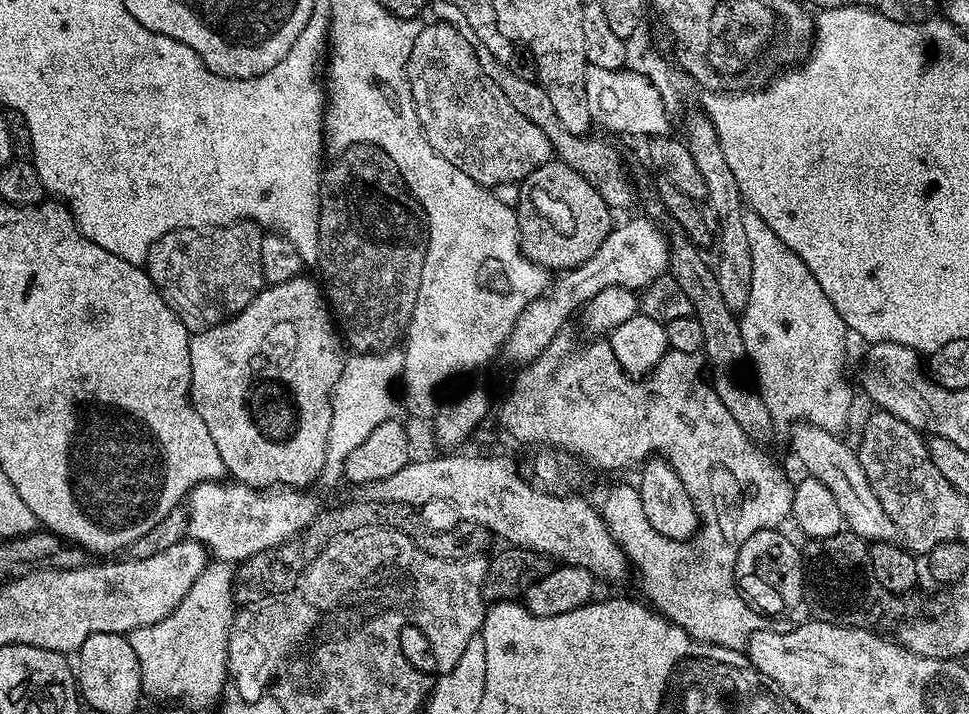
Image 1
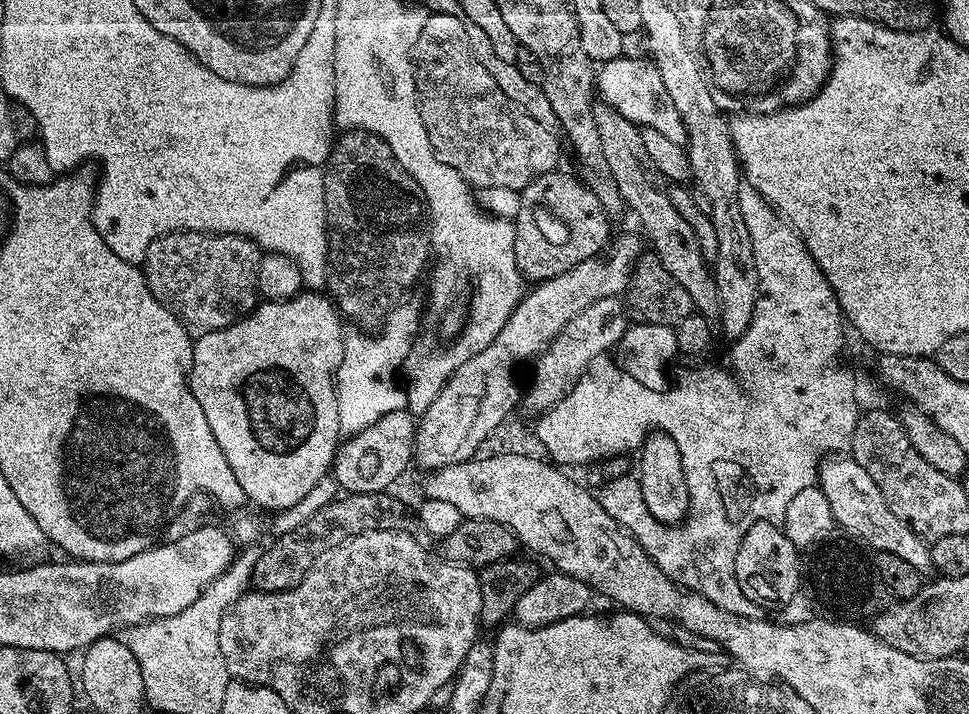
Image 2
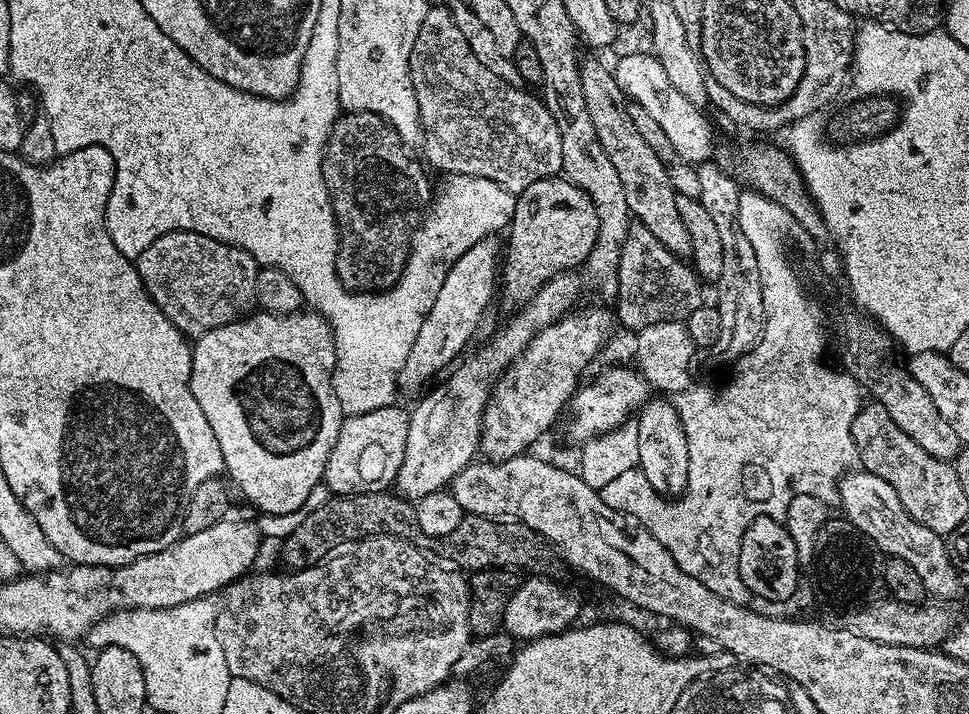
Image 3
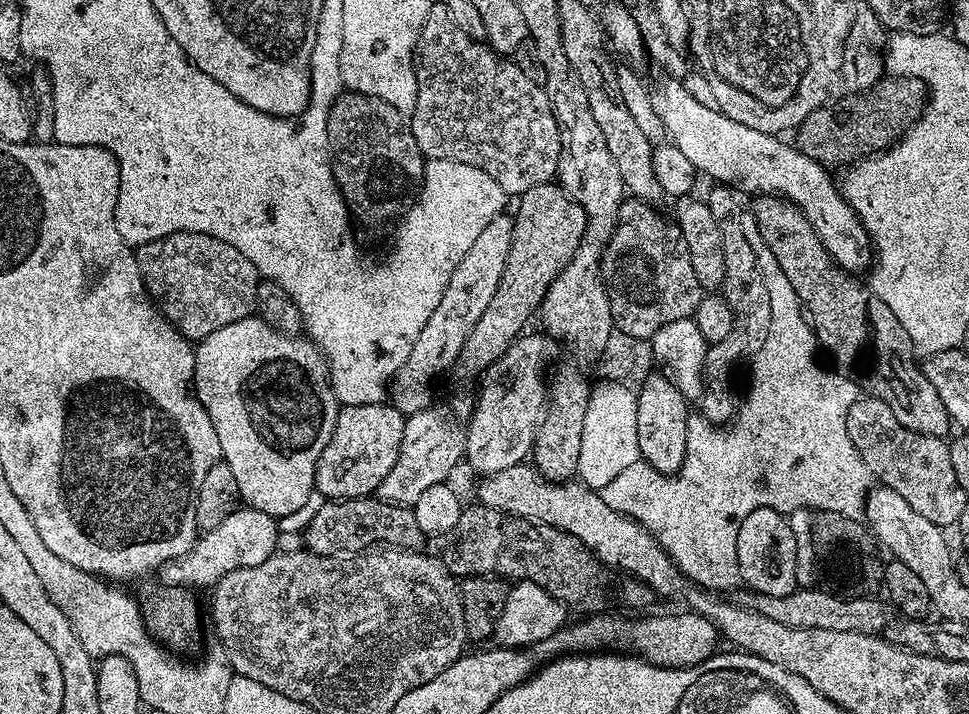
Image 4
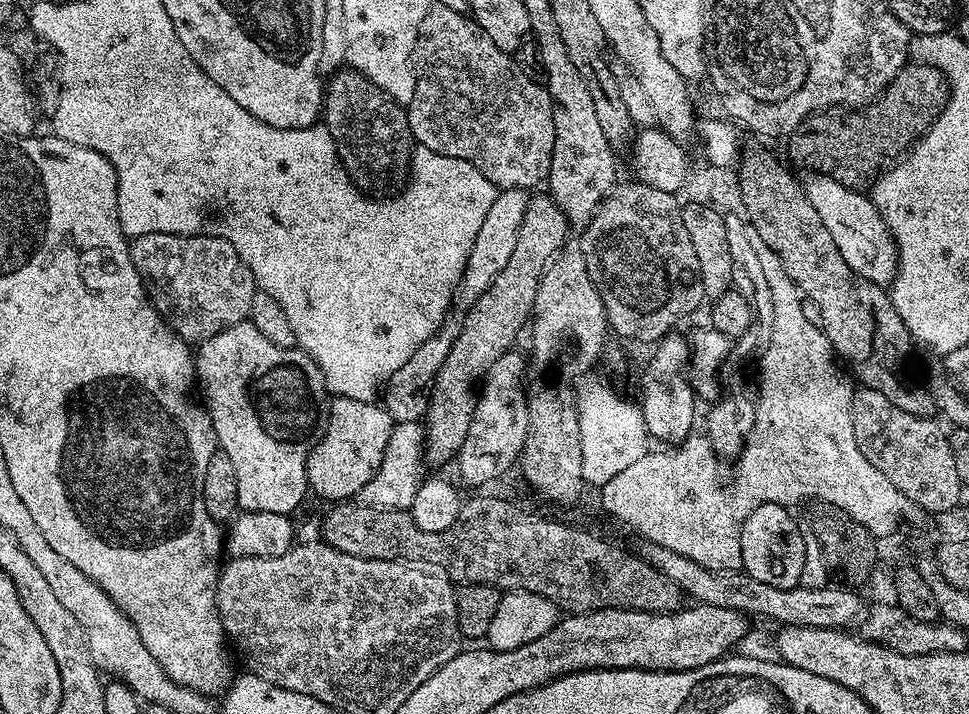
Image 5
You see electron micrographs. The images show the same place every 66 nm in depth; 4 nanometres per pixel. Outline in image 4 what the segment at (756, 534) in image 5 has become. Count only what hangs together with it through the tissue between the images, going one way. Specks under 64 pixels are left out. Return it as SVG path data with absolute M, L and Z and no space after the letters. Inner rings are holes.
M759 508L750 513L746 521L746 539L743 541L739 558L741 581L751 591L770 594L771 596L785 596L797 591L796 541L798 536L797 533L794 534L792 531L794 531L793 525L790 523L789 517L783 512L773 508Z

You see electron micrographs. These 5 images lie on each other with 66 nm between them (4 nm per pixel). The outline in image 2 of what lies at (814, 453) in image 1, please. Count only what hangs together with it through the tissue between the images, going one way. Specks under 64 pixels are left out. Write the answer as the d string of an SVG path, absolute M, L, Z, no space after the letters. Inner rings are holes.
M828 454L821 459L818 469L818 488L823 492L826 502L830 502L830 510L836 523L845 533L859 538L869 549L876 552L898 554L898 558L906 558L910 566L921 570L927 569L932 563L932 550L929 541L919 536L913 528L886 502L886 498L878 490L874 478L858 466L848 454Z

